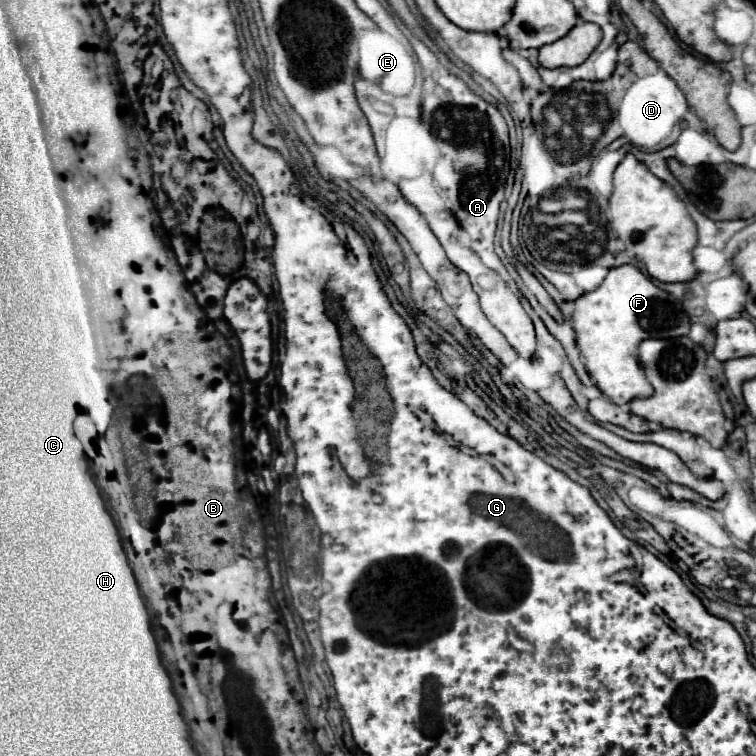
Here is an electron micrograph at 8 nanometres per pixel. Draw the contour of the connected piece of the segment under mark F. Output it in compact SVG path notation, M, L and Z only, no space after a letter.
M630 264L612 268L594 292L582 294L574 302L572 324L590 378L618 406L634 398L648 398L654 392L640 368L638 344L646 338L686 336L690 330L690 318L684 312L676 312L670 296Z

